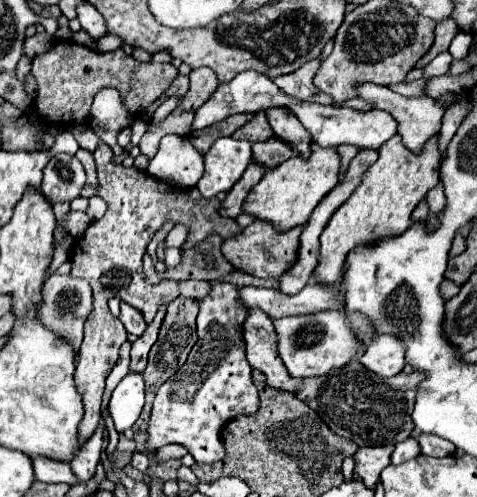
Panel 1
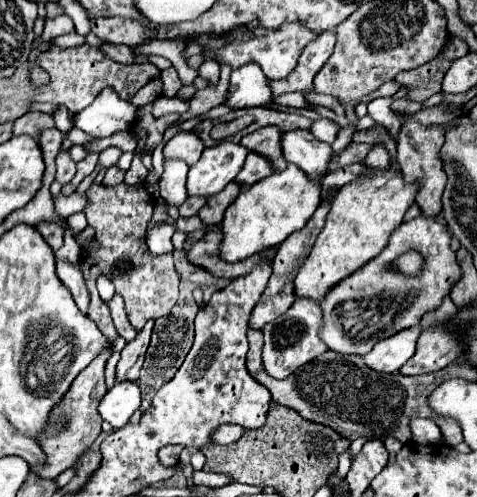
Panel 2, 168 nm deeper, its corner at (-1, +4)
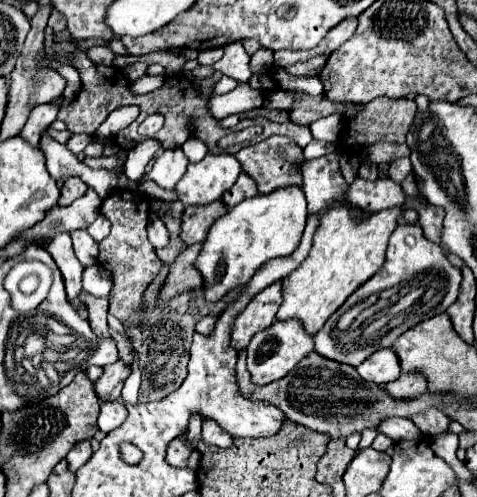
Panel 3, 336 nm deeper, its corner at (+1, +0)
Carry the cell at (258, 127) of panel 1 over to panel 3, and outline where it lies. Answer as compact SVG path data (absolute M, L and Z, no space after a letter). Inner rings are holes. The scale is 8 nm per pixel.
M269 136L269 138L261 140L261 142L257 142L257 144L245 146L235 154L235 158L241 162L243 172L253 176L253 180L257 182L261 194L269 194L269 192L273 192L277 188L291 186L291 184L301 186L301 174L299 174L297 166L299 166L299 162L303 158L303 150L287 136Z

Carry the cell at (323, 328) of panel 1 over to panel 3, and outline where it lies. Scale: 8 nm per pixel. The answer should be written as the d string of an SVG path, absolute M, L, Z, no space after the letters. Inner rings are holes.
M277 320L269 328L257 332L247 346L247 368L255 384L269 384L287 376L309 352L313 352L313 336L305 332L299 320Z

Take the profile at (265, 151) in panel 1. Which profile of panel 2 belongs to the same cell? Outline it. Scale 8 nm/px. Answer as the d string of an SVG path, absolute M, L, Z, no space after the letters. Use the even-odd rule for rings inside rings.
M249 152L249 156L243 164L243 170L235 176L235 182L241 186L253 186L255 182L259 182L271 174L273 174L271 162L267 158L261 158L255 152Z

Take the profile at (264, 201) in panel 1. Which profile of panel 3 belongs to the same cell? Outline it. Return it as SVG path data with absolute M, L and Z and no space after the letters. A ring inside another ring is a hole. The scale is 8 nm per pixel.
M285 186L269 194L257 194L233 206L225 216L213 222L195 266L203 274L205 298L215 302L231 288L245 286L247 280L269 258L291 254L301 240L307 220L307 202L299 186Z

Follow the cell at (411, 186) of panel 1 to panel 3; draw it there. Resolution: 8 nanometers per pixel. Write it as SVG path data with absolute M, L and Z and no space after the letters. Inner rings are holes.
M337 206L325 212L319 220L309 256L283 280L283 304L277 312L277 320L299 318L309 334L321 330L345 298L383 266L387 240L397 228L401 214L403 206L373 214L367 214L357 206Z

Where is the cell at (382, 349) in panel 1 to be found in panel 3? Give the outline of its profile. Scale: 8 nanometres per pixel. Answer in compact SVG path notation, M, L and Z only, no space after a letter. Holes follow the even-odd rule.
M383 348L381 352L373 352L373 356L369 356L363 364L359 364L357 372L367 382L387 384L399 378L401 364L393 348Z

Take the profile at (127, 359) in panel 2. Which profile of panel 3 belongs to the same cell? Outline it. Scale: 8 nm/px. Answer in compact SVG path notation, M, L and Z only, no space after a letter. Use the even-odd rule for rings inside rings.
M117 360L111 366L105 366L105 374L95 382L95 392L97 392L99 400L101 402L119 400L121 388L123 388L125 380L129 378L129 374L131 374L131 368L123 360Z

